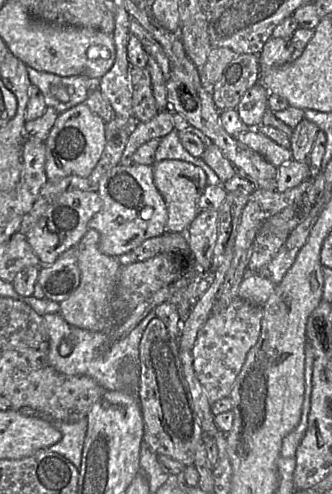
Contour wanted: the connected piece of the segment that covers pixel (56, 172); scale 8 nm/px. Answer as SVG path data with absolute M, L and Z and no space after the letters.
M86 102L60 113L46 140L45 171L48 182L67 176L87 177L99 162L106 144L106 122L91 112Z

